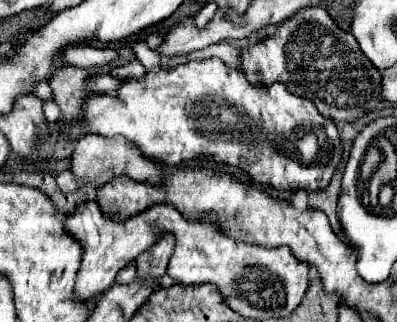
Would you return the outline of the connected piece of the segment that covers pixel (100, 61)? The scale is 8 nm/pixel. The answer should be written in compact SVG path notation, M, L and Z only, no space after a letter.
M89 44L67 46L61 52L63 64L79 66L79 68L85 68L85 70L111 66L117 58L119 58L119 54L115 50L101 50L101 48L95 48L95 46L89 46Z

